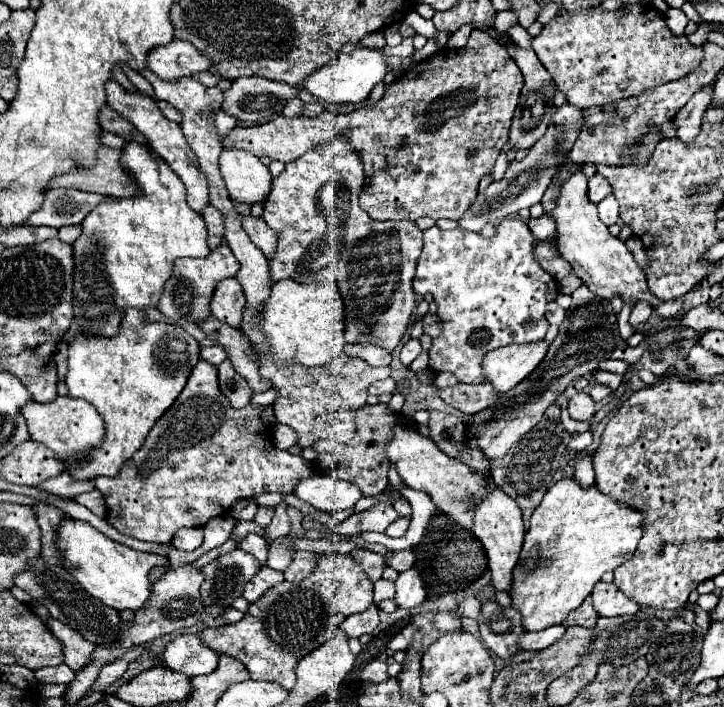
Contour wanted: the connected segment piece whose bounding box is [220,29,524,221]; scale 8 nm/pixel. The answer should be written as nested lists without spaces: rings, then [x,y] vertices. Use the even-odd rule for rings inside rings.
[[[474,29],[470,39],[468,39],[468,45],[462,47],[462,49],[440,49],[436,55],[420,61],[420,63],[414,63],[398,81],[394,81],[392,85],[386,87],[386,93],[384,97],[374,103],[374,105],[368,105],[368,107],[362,107],[354,113],[348,113],[348,115],[336,115],[332,117],[332,111],[324,111],[320,117],[296,117],[296,119],[288,119],[288,117],[276,117],[264,125],[256,125],[256,127],[234,127],[226,137],[220,139],[222,147],[228,149],[228,147],[234,147],[234,149],[242,149],[242,151],[248,151],[256,157],[270,157],[270,159],[276,159],[276,161],[282,161],[282,163],[290,163],[290,161],[296,161],[300,155],[304,155],[308,149],[314,147],[314,143],[322,143],[322,141],[328,141],[332,137],[338,135],[338,131],[344,133],[344,137],[350,139],[350,143],[354,145],[354,149],[358,151],[362,163],[364,163],[364,173],[366,173],[366,187],[362,189],[360,193],[360,207],[376,221],[402,221],[402,219],[408,219],[408,221],[416,221],[420,217],[430,217],[430,219],[460,219],[464,215],[464,211],[474,203],[476,199],[476,193],[478,193],[478,183],[482,179],[482,175],[494,167],[494,161],[498,157],[498,153],[502,151],[504,143],[508,141],[508,133],[510,133],[510,121],[514,117],[514,109],[518,105],[518,95],[520,95],[520,89],[524,85],[524,79],[520,75],[520,69],[516,67],[516,63],[510,59],[510,55],[506,53],[506,49],[496,41],[492,39],[488,33],[480,31],[480,29]]]

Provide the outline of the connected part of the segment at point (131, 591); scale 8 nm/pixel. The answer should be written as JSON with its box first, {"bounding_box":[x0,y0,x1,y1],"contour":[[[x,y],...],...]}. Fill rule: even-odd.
{"bounding_box":[56,519,162,611],"contour":[[[64,519],[60,531],[56,535],[56,547],[62,553],[64,567],[76,577],[76,581],[86,589],[90,595],[114,607],[116,611],[140,611],[144,609],[146,601],[152,597],[152,583],[148,579],[148,571],[154,565],[162,565],[162,557],[152,553],[134,551],[122,543],[108,539],[104,533],[96,531],[90,523]]]}

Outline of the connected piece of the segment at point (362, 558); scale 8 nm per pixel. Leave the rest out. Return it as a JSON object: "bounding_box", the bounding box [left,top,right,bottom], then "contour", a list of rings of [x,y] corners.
{"bounding_box":[348,549,386,581],"contour":[[[356,549],[356,551],[348,553],[348,555],[350,555],[358,565],[364,567],[366,575],[368,575],[372,581],[378,581],[378,579],[382,577],[382,571],[384,571],[384,567],[386,567],[386,561],[384,561],[382,555],[370,553],[370,551],[366,551],[366,549]]]}

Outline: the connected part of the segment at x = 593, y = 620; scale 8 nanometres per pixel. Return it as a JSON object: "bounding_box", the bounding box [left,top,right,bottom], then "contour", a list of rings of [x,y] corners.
{"bounding_box":[562,597,600,627],"contour":[[[586,597],[584,603],[578,609],[574,609],[574,611],[568,613],[568,617],[562,621],[562,627],[574,627],[574,625],[580,625],[580,627],[596,627],[598,617],[600,615],[592,607],[592,597]]]}

